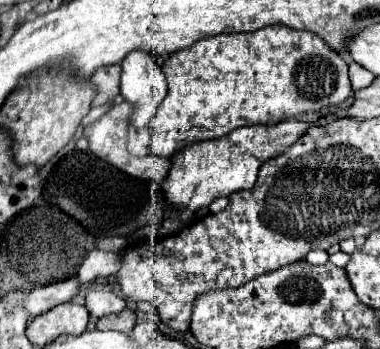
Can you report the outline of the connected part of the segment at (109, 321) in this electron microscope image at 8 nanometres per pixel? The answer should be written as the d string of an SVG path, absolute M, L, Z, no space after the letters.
M124 308L118 314L110 314L98 320L96 328L98 330L116 330L116 332L132 332L136 324L136 314L130 308Z

